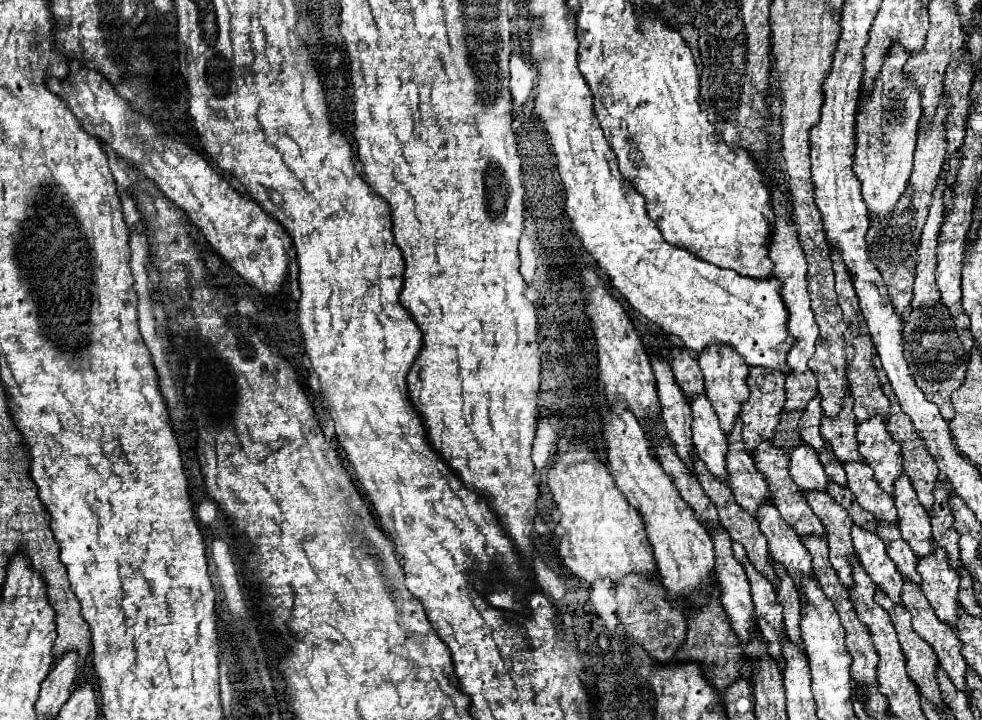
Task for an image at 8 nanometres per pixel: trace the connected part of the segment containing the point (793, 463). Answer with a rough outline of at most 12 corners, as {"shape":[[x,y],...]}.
{"shape":[[812,445],[790,453],[790,475],[800,491],[826,491]]}

